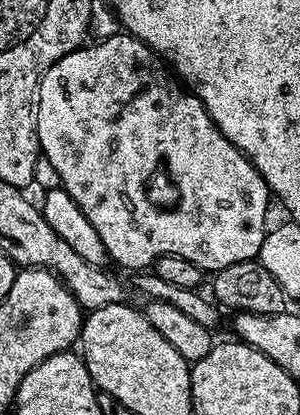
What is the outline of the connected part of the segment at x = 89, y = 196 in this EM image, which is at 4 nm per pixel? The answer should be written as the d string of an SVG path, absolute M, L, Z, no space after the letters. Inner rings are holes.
M118 33L104 42L95 42L92 46L84 44L79 49L61 56L61 60L54 62L43 74L39 82L35 107L37 136L42 157L47 158L49 164L53 164L53 168L57 168L62 189L67 190L69 196L73 196L77 208L81 208L81 212L85 212L93 228L97 228L97 236L101 236L105 244L108 259L131 270L130 272L146 271L166 254L185 256L185 260L193 260L193 264L200 266L204 272L214 272L229 264L258 259L263 238L269 229L269 221L267 222L269 191L261 172L257 172L257 168L222 134L217 124L213 124L209 112L203 107L202 100L192 90L187 89L155 51L150 50L132 34Z

